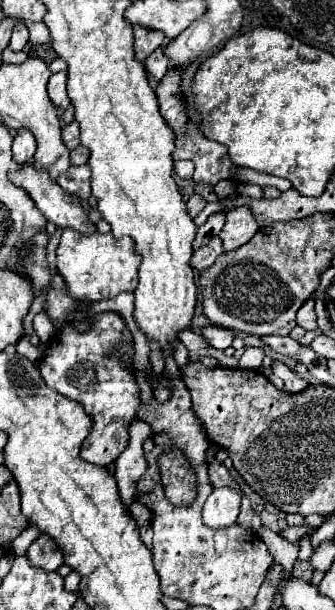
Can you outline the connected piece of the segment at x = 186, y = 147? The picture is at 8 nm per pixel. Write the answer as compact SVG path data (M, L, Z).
M193 123L187 125L187 137L177 137L173 159L191 159L195 163L193 181L207 183L211 187L221 179L231 179L231 169L235 167L223 145L207 141Z

